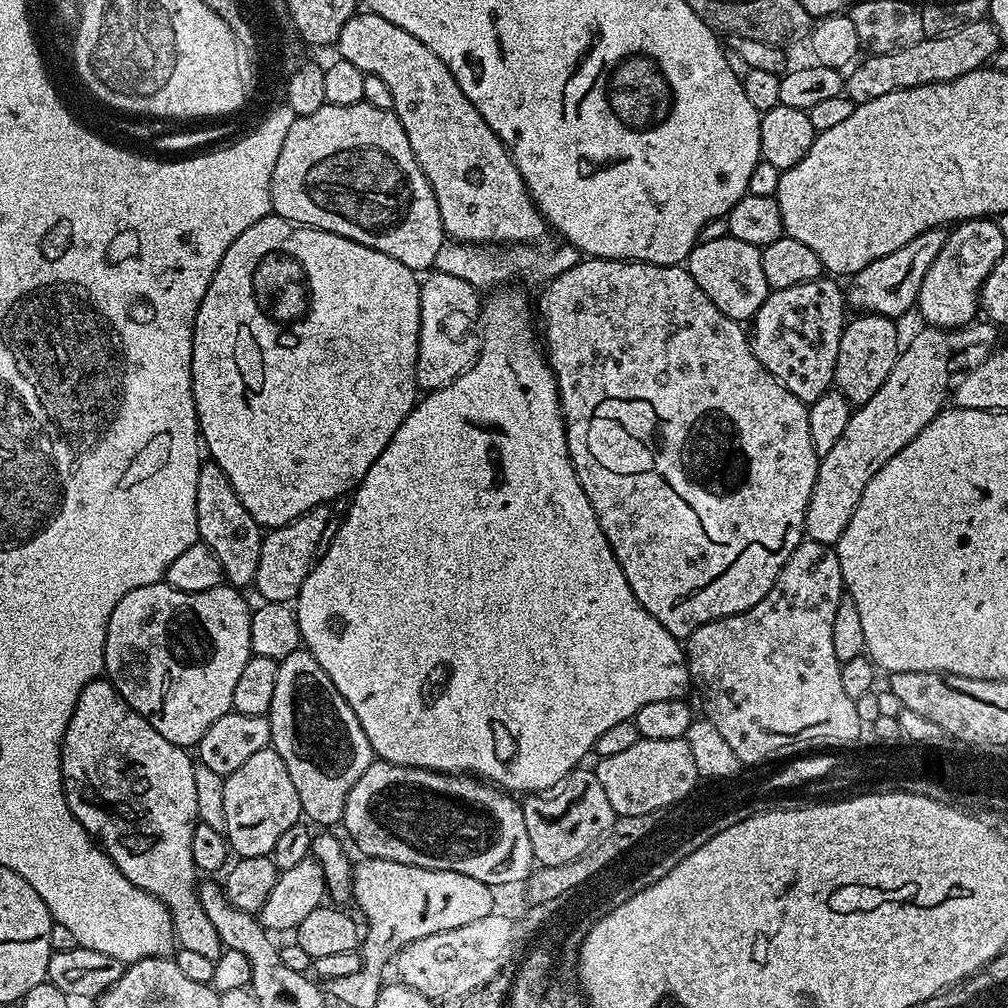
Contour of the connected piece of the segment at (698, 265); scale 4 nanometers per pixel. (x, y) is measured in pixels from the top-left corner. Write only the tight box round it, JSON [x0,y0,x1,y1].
[686,234,769,321]

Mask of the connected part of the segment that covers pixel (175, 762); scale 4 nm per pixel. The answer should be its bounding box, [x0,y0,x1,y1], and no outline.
[60,678,222,960]

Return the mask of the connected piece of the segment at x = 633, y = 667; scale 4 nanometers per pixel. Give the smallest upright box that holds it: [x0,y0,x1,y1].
[294,286,690,794]

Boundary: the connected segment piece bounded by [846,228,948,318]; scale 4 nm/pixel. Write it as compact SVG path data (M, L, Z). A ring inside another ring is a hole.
M931 228L918 234L918 238L910 238L902 250L894 250L894 254L886 254L886 258L878 258L878 262L870 262L870 266L858 270L851 277L849 284L852 285L846 288L847 303L851 307L853 304L856 310L893 318L901 318L911 308L913 311L920 299L922 278L926 278L926 270L930 270L934 258L938 258L938 250L942 250L947 237L948 232L944 228Z

